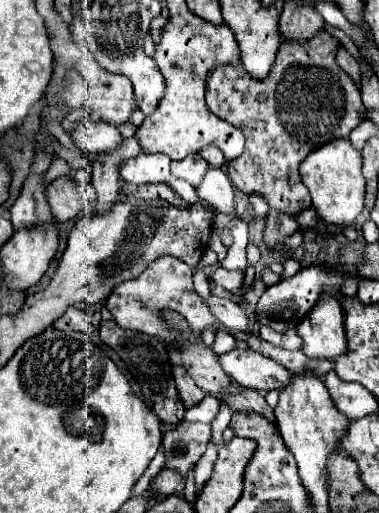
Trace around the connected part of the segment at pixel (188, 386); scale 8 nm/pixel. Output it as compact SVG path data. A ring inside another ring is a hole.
M174 365L172 367L172 377L176 381L176 387L178 387L178 393L186 405L186 409L194 407L196 403L200 403L204 399L204 391L200 391L200 387L194 385L192 377L188 375L188 371L182 367L182 365Z

